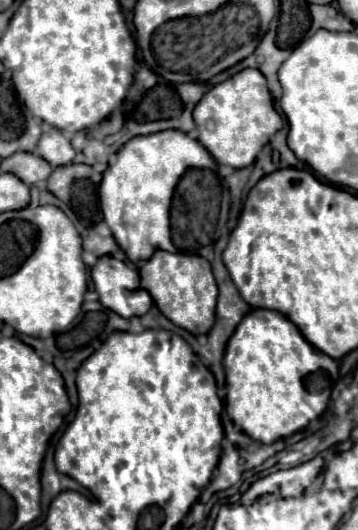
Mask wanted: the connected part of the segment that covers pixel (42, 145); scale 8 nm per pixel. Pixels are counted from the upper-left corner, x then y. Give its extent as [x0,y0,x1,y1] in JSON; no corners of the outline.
[37,128,75,168]

